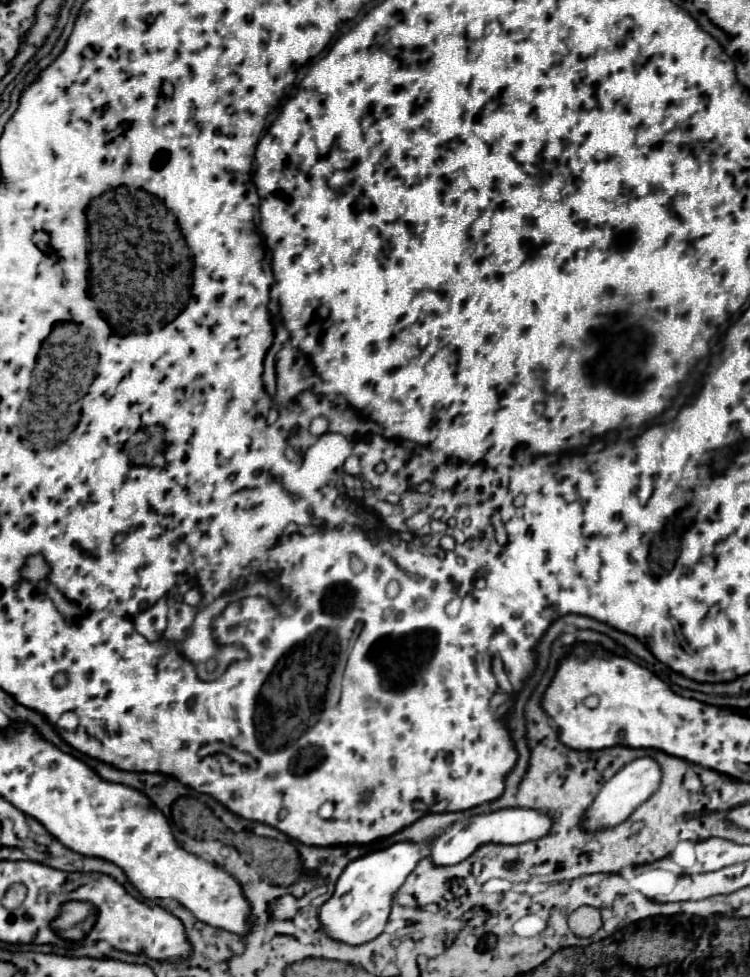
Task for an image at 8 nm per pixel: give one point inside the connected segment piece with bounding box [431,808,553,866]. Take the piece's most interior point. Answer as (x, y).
(511, 825)

